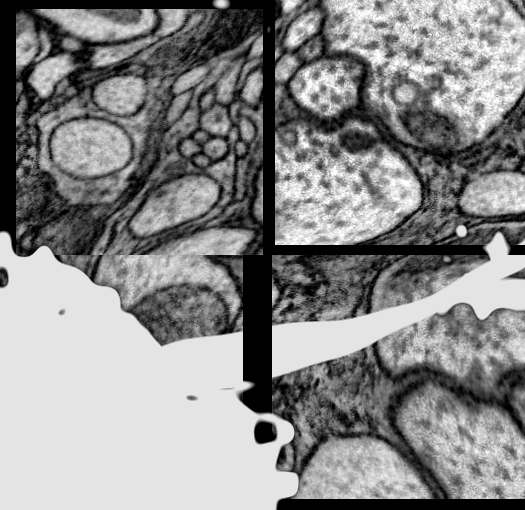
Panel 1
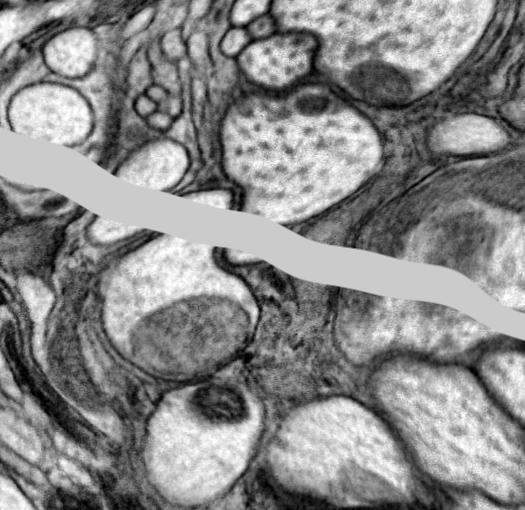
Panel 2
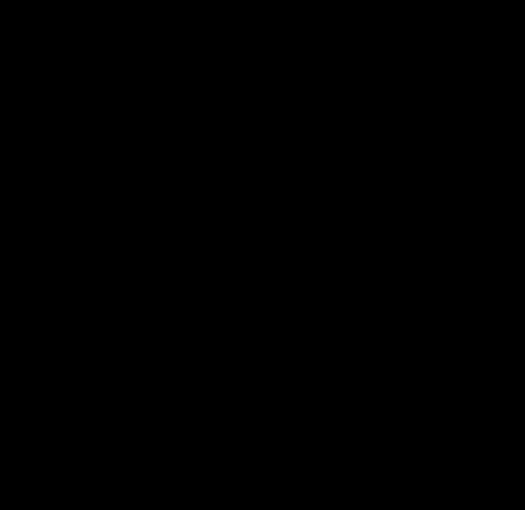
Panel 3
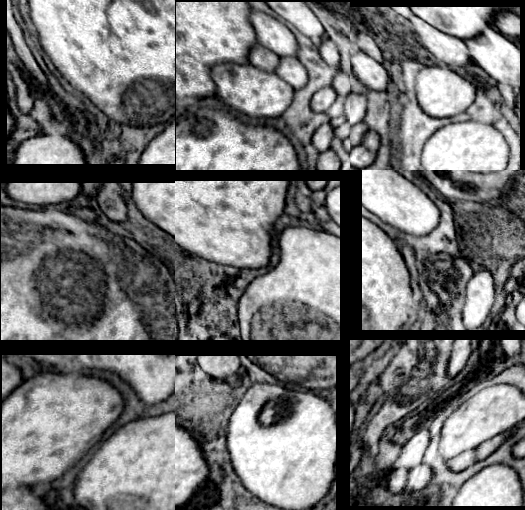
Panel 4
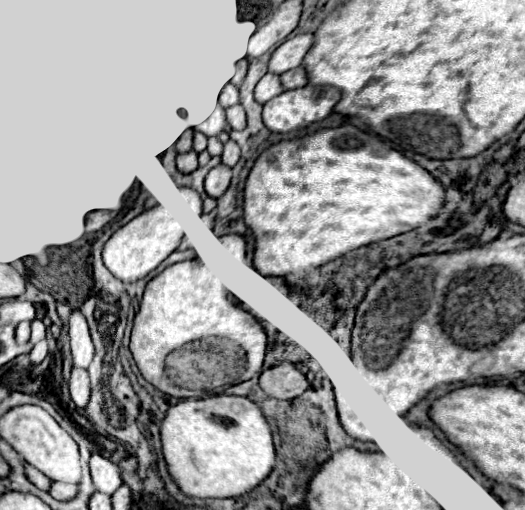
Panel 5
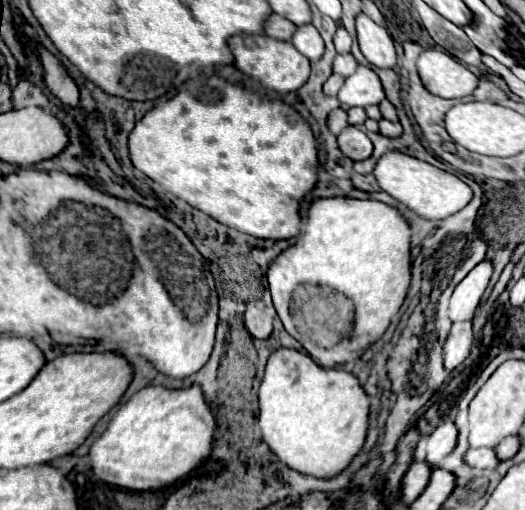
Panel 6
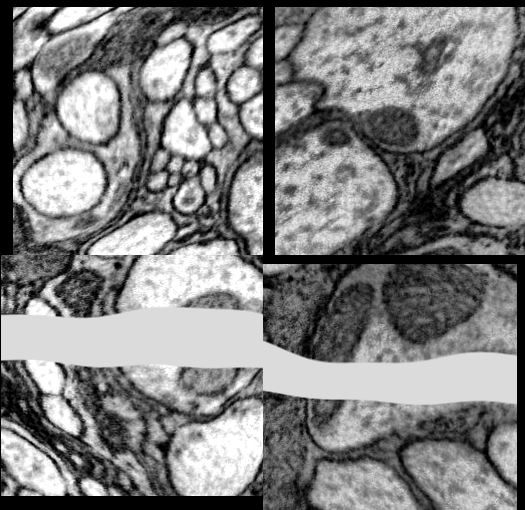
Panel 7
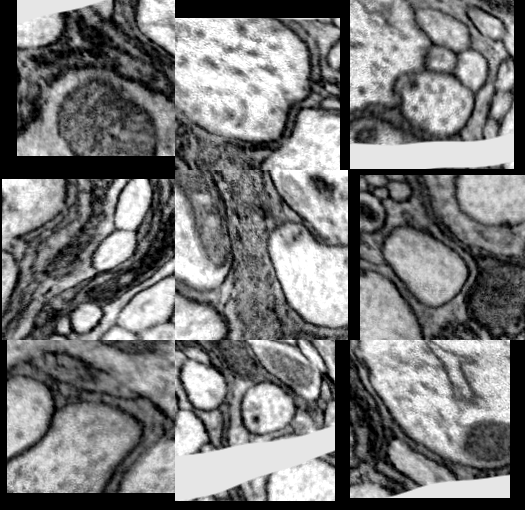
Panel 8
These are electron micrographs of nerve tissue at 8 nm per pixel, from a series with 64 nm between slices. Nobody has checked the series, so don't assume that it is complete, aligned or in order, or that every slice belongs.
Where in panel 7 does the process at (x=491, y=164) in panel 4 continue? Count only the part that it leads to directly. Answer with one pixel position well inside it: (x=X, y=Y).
(x=66, y=184)

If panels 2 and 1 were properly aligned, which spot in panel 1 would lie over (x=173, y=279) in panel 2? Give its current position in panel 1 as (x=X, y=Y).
(x=160, y=267)

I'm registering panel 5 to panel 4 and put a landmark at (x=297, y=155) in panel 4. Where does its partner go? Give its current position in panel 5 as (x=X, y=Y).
(x=247, y=167)

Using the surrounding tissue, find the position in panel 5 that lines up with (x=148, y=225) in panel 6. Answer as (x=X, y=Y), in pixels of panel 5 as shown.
(x=419, y=278)

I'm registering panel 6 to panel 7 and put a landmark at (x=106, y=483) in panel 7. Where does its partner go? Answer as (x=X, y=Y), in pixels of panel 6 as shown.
(x=424, y=431)

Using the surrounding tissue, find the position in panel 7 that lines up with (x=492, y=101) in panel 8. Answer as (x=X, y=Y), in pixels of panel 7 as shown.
(x=221, y=114)

